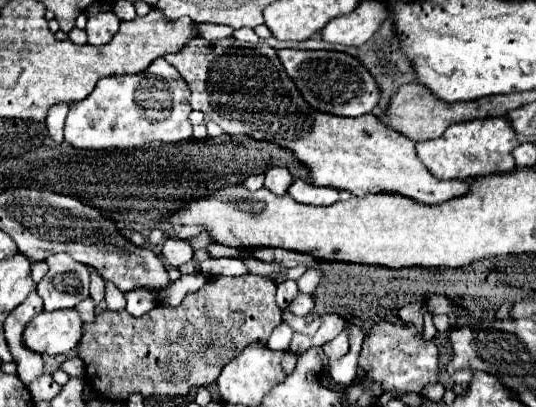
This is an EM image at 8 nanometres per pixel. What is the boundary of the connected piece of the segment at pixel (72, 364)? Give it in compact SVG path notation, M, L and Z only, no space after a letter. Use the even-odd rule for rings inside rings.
M80 358L66 360L60 368L62 368L66 374L70 374L70 378L80 378L80 380L86 380L86 378L84 378L84 362L82 362Z

